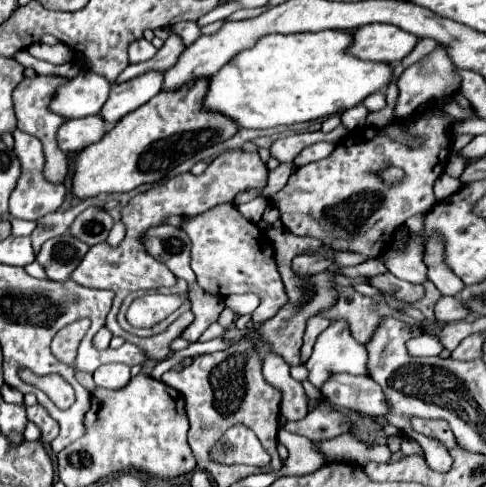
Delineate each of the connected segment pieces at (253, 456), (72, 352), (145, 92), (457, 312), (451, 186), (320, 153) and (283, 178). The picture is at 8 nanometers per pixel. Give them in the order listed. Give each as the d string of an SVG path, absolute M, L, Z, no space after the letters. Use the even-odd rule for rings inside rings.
M234 425L221 437L220 441L210 450L211 457L222 464L244 464L264 467L270 455L262 449L254 431L243 425ZM229 444L228 449L224 445Z
M80 319L80 321L74 321L72 325L60 329L58 335L52 339L52 351L62 363L70 363L70 365L74 363L78 345L80 345L82 337L86 335L88 327L90 327L90 321Z
M148 71L146 75L138 75L126 83L114 85L110 91L110 99L106 107L102 107L100 115L108 125L116 125L124 115L148 103L156 93L160 93L164 81L164 71Z
M448 295L436 303L434 313L436 313L436 319L442 319L442 321L460 321L470 315L470 309L456 295L454 297Z
M444 173L435 181L433 187L435 197L438 201L444 200L455 193L460 186L461 183L458 179Z
M320 141L320 143L316 143L316 145L310 145L310 147L306 147L306 149L294 159L294 165L296 165L296 167L302 167L302 165L306 165L306 163L320 161L320 159L328 157L328 155L334 151L334 147L336 147L336 143L328 143L328 141Z
M280 163L274 171L270 171L268 173L268 183L266 183L264 191L262 191L262 197L270 199L272 195L276 195L286 185L288 177L292 175L292 169L294 169L292 163Z

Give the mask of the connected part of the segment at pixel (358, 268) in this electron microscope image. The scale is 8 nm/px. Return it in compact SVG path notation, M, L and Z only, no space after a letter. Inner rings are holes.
M368 259L360 265L354 265L354 267L338 267L336 269L340 275L348 277L348 279L358 279L358 277L372 277L372 275L380 275L380 273L386 273L386 265L382 259Z

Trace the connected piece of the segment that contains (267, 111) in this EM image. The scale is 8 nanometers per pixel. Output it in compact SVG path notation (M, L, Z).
M320 31L320 33L298 33L298 35L268 35L260 39L250 51L242 51L212 75L204 107L210 111L222 111L230 115L238 127L248 129L268 129L278 125L292 125L302 121L312 121L318 117L328 117L344 109L360 105L368 95L386 89L392 81L392 65L378 61L364 61L348 53L354 37L348 31Z

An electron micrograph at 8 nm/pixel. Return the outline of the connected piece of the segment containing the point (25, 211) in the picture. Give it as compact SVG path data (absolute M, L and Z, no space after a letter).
M14 129L12 135L14 135L14 151L22 163L22 175L20 175L16 189L10 195L10 213L18 219L40 219L40 217L60 209L60 205L66 199L68 189L64 185L52 185L52 183L46 183L46 179L42 179L44 155L42 155L42 143L38 139L22 133L20 129Z

